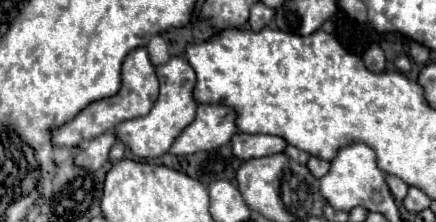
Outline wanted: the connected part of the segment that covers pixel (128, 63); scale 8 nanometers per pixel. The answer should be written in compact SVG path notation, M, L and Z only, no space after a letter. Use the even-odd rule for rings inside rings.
M136 48L126 56L126 60L122 64L122 88L120 88L120 92L112 98L104 98L104 100L88 104L74 120L70 120L62 128L54 130L54 134L52 134L54 146L78 146L82 140L90 140L90 138L96 138L104 132L110 132L112 128L116 128L124 120L146 116L150 112L152 104L156 102L156 98L158 98L156 68L148 58L146 48Z

